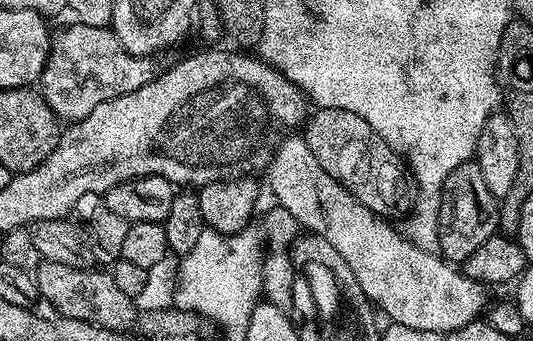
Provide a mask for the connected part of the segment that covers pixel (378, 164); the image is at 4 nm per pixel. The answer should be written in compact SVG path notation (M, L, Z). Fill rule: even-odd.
M327 105L310 116L305 124L305 130L302 132L303 140L309 145L309 150L313 152L313 157L317 157L317 161L321 161L321 169L325 169L325 173L329 173L329 177L333 177L341 185L345 185L345 189L349 189L349 193L353 193L353 197L357 197L357 201L361 201L361 205L365 205L375 215L382 215L388 221L402 220L411 214L413 206L413 183L409 178L409 171L403 168L400 152L395 151L383 140L382 137L375 132L373 125L369 125L366 114L360 113L358 110L352 109L347 105Z

